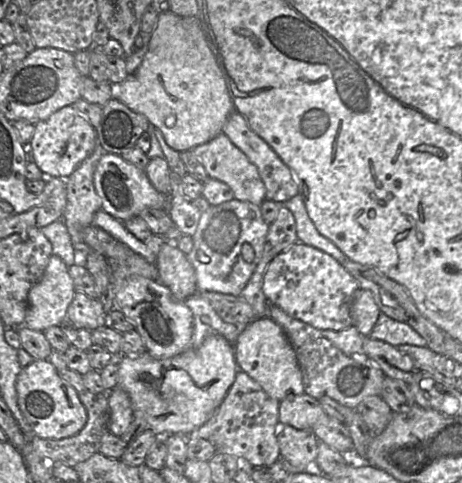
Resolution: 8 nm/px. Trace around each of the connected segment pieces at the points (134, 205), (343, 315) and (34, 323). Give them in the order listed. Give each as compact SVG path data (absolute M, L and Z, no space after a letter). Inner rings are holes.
M104 153L94 171L94 187L101 199L102 209L120 221L139 216L146 208L165 209L168 196L157 191L151 184L146 171L125 161L121 155Z
M298 241L271 260L262 284L269 304L314 328L334 331L352 326L351 306L358 289L356 280L335 258Z
M52 254L43 276L29 291L24 326L44 332L51 326L60 325L67 318L67 310L75 293L68 266L60 257Z

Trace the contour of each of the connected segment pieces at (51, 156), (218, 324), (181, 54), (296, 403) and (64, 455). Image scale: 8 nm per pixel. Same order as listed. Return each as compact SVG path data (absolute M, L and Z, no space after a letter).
M68 105L35 124L30 145L33 161L46 177L66 179L92 153L97 145L97 133L82 114Z
M191 296L183 301L193 314L193 333L191 347L199 347L203 341L213 334L223 336L234 345L239 334L248 324L231 324L223 321L210 302L201 296Z
M170 10L158 15L142 63L134 74L128 76L122 84L116 85L114 93L114 98L134 112L144 115L151 127L159 129L166 143L178 152L191 150L223 133L226 120L235 110L226 79L209 46L201 20L199 17L181 17Z
M303 393L287 396L280 401L278 420L282 425L312 430L314 424L325 414L318 400Z
M86 389L78 393L78 396L87 410L87 422L79 433L63 439L44 439L38 436L28 438L34 450L48 463L61 462L74 467L99 452L101 438L108 430L109 402L107 393L93 393Z

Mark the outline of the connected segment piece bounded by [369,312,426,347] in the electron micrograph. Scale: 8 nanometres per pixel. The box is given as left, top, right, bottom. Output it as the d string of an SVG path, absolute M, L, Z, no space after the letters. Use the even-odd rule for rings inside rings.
M380 313L375 326L369 334L375 340L384 341L393 346L409 344L425 347L426 341L407 323L394 320L384 313Z

